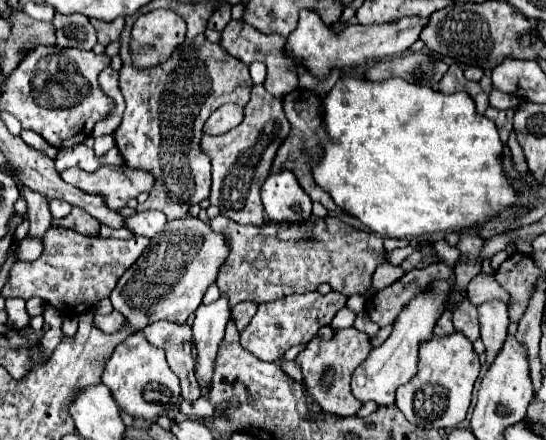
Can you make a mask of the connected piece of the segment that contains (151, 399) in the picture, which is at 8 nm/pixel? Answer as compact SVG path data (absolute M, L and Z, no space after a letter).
M141 332L127 336L121 344L115 346L101 374L101 382L111 388L111 394L121 412L131 414L133 418L157 420L179 402L179 378L171 372L165 360L165 352L149 344Z

